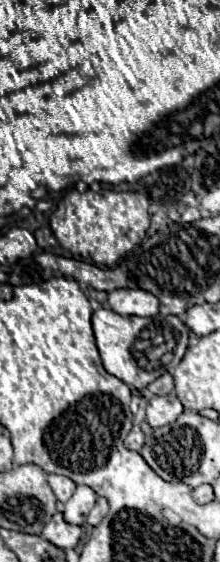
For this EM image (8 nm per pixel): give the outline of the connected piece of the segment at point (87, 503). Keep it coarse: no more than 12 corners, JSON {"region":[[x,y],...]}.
{"region":[[77,486],[65,504],[65,522],[81,526],[97,494]]}

